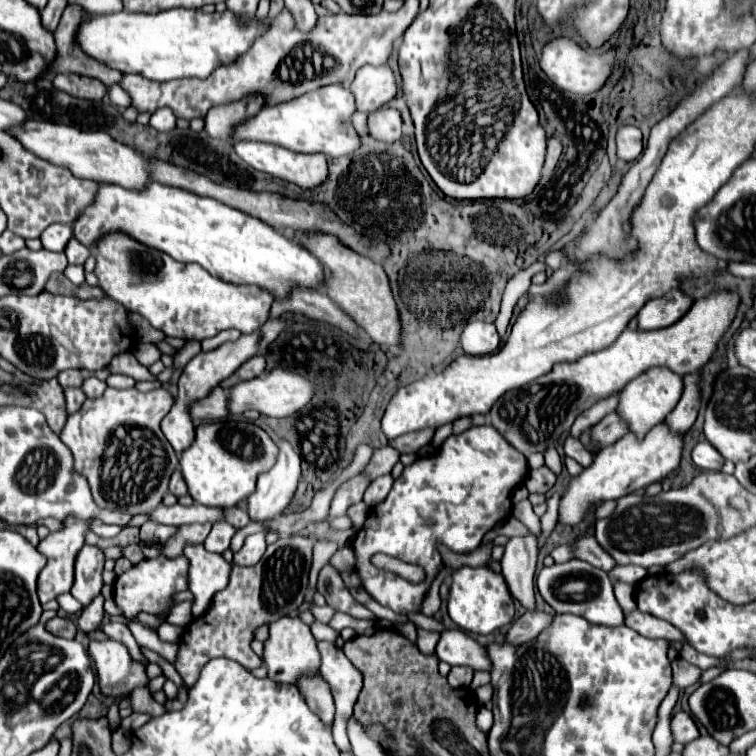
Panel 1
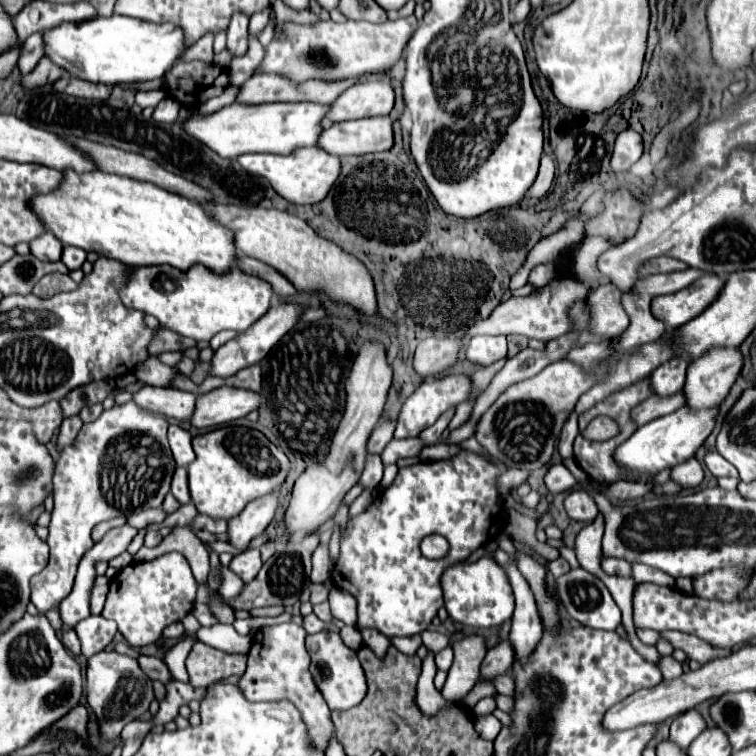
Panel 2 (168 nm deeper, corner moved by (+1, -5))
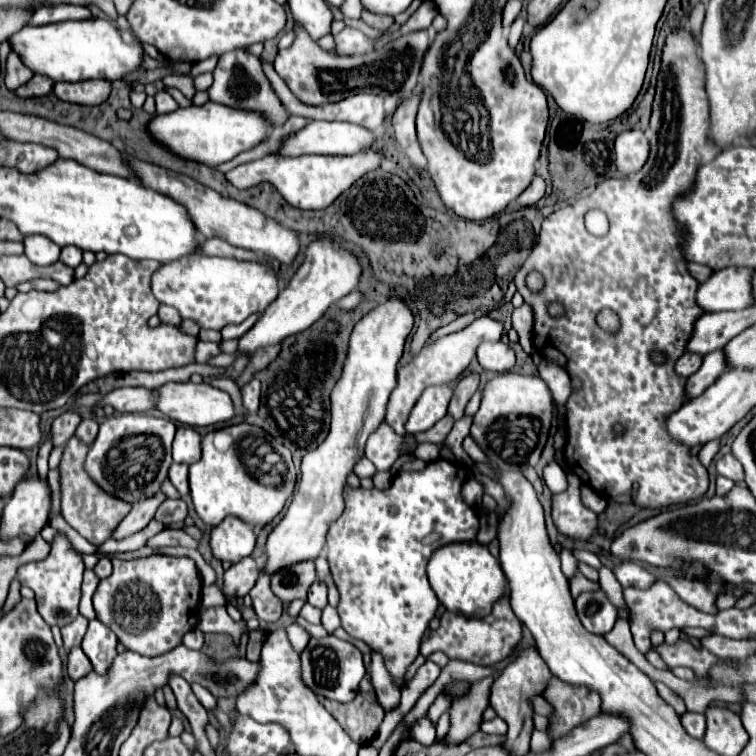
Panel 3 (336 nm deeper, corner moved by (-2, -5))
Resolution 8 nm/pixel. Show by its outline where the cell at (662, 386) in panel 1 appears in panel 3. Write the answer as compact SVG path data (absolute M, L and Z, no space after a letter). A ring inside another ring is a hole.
M684 353L684 355L676 361L674 371L676 371L676 375L688 379L692 373L696 373L696 371L700 369L700 365L702 365L702 357L696 357L696 353Z

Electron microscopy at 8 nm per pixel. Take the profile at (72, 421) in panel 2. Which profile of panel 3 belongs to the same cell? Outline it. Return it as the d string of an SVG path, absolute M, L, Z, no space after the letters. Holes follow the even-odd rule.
M76 435L68 439L64 445L62 461L60 461L60 495L62 495L62 515L68 521L70 527L74 527L82 537L86 537L94 545L102 545L106 539L110 539L112 529L128 515L130 505L124 505L124 501L116 501L114 497L108 497L106 493L100 493L92 481L88 481L88 475L84 473L84 457L88 453L88 445L80 441Z

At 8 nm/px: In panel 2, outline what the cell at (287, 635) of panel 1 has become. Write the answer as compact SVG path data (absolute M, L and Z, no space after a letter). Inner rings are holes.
M281 623L259 629L247 653L247 671L239 679L237 687L245 693L245 699L249 701L291 701L299 709L301 719L305 719L313 749L325 751L335 733L335 725L331 721L331 711L309 673L309 653L305 649L305 635L307 633L303 631L303 627L295 623Z

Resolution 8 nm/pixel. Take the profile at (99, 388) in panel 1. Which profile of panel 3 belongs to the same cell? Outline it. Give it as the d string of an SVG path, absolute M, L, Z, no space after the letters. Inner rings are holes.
M84 419L78 429L76 429L76 435L86 443L90 445L94 439L96 439L96 433L98 433L98 421L96 419Z

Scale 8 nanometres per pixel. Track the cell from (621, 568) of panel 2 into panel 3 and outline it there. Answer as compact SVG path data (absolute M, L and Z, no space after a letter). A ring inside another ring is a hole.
M618 561L614 565L614 575L622 587L642 587L644 589L646 585L650 585L654 581L654 577L648 571L644 571L642 567L638 567L634 563Z

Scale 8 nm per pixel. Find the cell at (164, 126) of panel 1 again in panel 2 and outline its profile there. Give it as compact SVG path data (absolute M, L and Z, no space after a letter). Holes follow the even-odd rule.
M163 99L155 111L153 111L153 119L155 121L161 121L161 123L175 123L177 121L177 113L179 113L179 107L177 101L169 101L169 99Z

